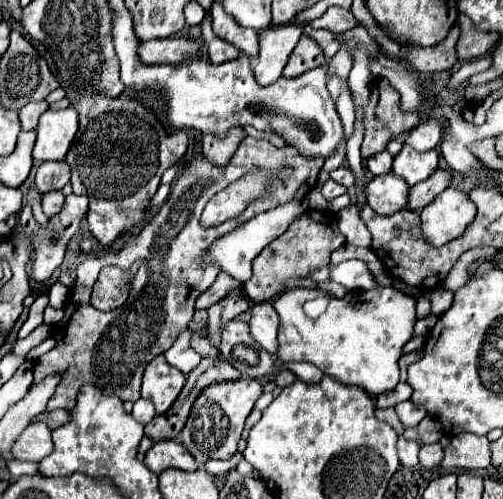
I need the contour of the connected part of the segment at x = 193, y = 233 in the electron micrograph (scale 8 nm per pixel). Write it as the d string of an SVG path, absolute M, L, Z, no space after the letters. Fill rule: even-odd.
M245 137L243 143L239 143L237 151L225 167L215 167L203 153L197 153L193 159L189 159L183 165L181 175L173 181L167 203L151 221L147 221L141 233L129 235L121 249L107 251L101 257L89 257L77 267L77 283L73 287L71 299L81 299L81 303L75 305L65 325L65 333L57 345L35 361L35 383L41 383L51 375L59 375L59 387L47 403L47 411L73 409L79 389L87 383L99 387L99 391L105 395L117 395L121 401L137 401L141 397L141 377L147 363L155 355L167 351L167 347L171 347L171 343L179 337L179 331L187 329L195 313L195 299L215 281L219 273L219 269L213 265L199 265L203 251L215 239L233 231L237 225L249 221L251 217L289 203L309 177L317 177L323 163L325 159L321 157L307 159L299 155L295 147L287 145L277 149L271 143L253 137ZM255 167L267 167L273 171L275 179L271 183L271 195L267 199L253 201L239 217L229 219L227 223L209 229L201 227L199 215L207 201L217 191L233 183L233 179L243 177ZM285 169L291 171L281 177ZM137 259L143 259L143 265L131 281L129 299L119 309L109 313L95 309L89 303L89 297L99 271L105 265L117 265L123 271L129 271Z

